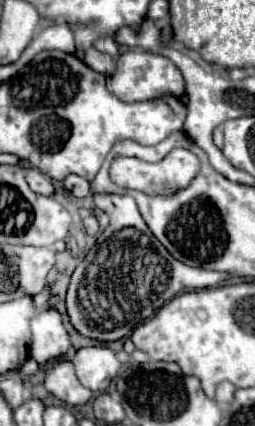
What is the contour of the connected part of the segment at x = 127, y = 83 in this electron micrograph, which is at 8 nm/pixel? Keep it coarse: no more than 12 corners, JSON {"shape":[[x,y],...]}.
{"shape":[[125,51],[107,89],[137,103],[185,93],[159,53]]}

